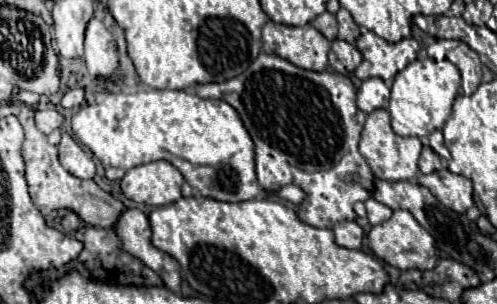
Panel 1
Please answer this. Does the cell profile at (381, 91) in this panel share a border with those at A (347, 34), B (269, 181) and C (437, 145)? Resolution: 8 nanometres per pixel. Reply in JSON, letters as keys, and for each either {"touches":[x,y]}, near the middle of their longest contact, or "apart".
{"A":"apart","B":{"touches":[356,103]},"C":"apart"}

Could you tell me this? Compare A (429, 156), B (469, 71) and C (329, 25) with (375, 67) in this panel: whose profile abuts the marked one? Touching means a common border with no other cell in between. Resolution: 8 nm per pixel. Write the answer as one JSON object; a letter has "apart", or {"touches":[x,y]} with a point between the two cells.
{"A":"apart","B":"apart","C":"apart"}

